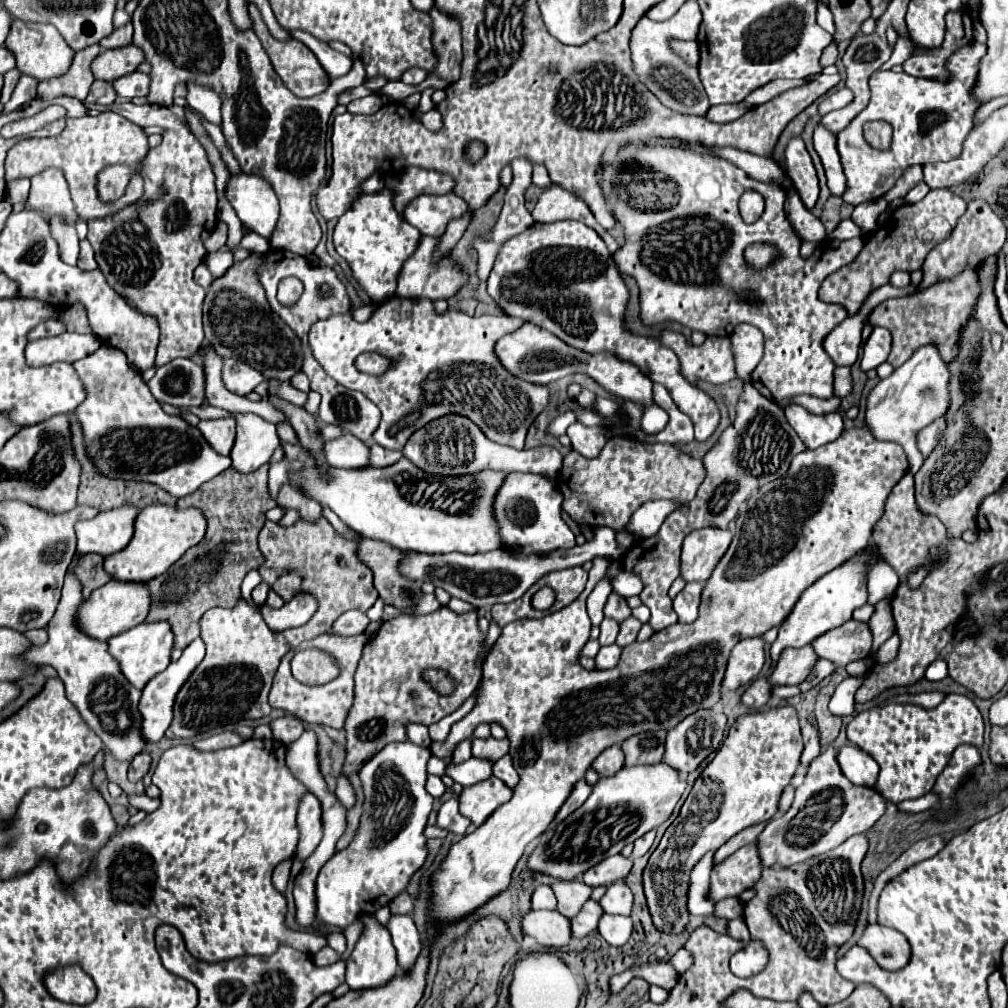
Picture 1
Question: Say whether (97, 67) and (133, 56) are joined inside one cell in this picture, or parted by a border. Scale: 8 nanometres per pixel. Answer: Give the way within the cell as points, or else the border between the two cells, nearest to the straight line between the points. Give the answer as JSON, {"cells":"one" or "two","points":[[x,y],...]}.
{"cells":"one","points":[[107,57]]}

